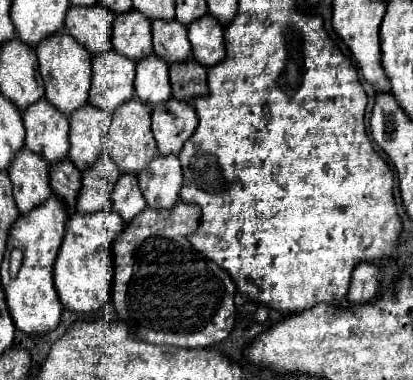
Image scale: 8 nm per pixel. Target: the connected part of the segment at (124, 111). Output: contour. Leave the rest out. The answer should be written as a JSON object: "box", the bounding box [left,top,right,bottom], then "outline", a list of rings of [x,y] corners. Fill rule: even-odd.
{"box":[103,98,157,174],"outline":[[[131,98],[113,114],[113,124],[105,136],[103,148],[111,154],[111,158],[117,162],[121,172],[127,174],[139,174],[155,156],[157,156],[157,144],[151,134],[151,110],[139,98]]]}

